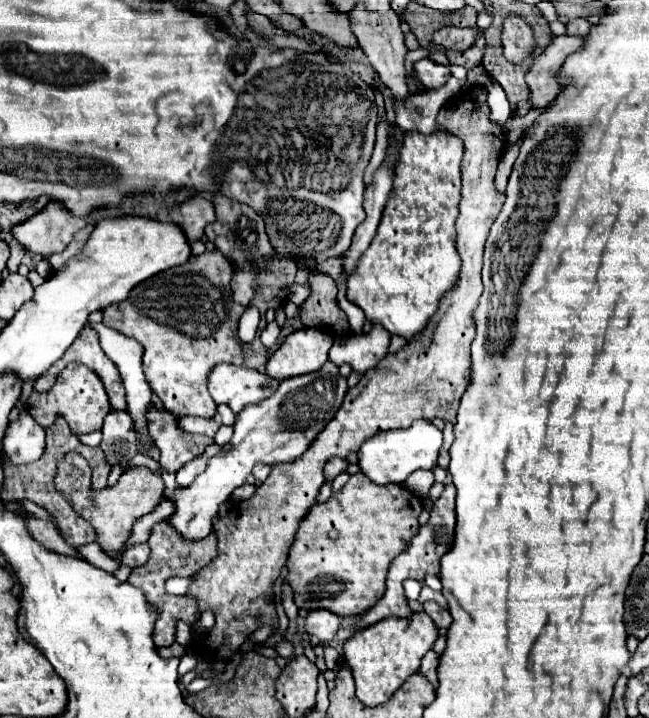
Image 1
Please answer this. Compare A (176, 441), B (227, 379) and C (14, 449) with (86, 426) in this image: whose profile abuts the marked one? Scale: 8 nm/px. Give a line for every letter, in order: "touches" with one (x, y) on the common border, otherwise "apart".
A: apart
B: apart
C: touches (35, 419)

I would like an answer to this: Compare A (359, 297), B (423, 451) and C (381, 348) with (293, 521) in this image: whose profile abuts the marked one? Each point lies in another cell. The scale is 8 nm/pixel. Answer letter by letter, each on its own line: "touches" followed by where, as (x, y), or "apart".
A: touches (459, 269)
B: touches (392, 430)
C: touches (377, 363)

